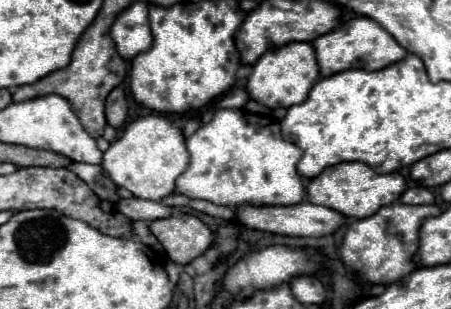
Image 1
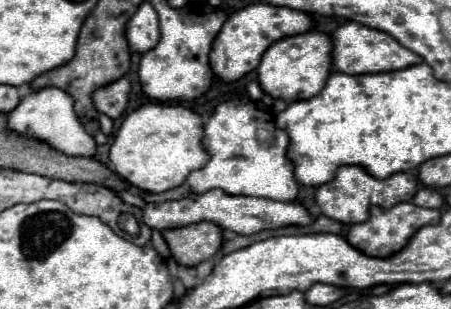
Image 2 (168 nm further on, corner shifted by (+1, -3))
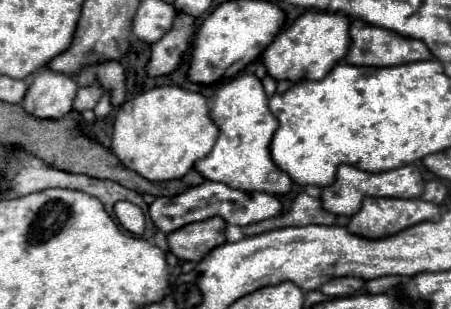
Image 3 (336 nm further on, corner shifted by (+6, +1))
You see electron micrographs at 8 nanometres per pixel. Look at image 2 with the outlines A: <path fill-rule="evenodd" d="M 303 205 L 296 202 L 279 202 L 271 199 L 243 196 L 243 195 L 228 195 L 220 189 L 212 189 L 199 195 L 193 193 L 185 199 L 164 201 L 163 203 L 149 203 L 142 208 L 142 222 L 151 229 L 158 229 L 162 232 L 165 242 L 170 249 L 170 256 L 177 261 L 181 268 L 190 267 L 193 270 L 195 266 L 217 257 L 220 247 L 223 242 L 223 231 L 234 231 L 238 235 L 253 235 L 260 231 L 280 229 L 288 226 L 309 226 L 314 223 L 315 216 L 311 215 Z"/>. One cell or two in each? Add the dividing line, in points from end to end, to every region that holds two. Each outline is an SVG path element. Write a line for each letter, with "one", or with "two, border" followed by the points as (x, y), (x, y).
A: two, border (223, 230), (215, 222), (201, 220), (182, 226), (166, 227), (161, 231)

